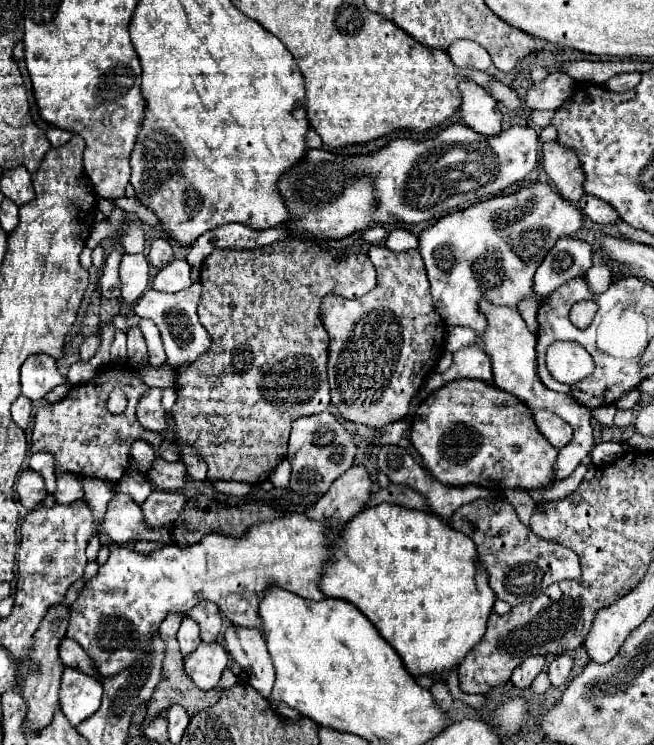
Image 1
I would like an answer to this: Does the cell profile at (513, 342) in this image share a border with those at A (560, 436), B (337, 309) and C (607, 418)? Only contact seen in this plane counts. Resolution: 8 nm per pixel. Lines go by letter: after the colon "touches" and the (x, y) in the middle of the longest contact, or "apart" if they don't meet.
A: touches (560, 418)
B: touches (443, 339)
C: touches (591, 416)

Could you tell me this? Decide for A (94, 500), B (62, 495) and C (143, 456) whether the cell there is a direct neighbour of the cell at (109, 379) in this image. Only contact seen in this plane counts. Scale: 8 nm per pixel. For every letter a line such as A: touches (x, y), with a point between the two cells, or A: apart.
A: touches (98, 478)
B: touches (69, 473)
C: touches (145, 441)

